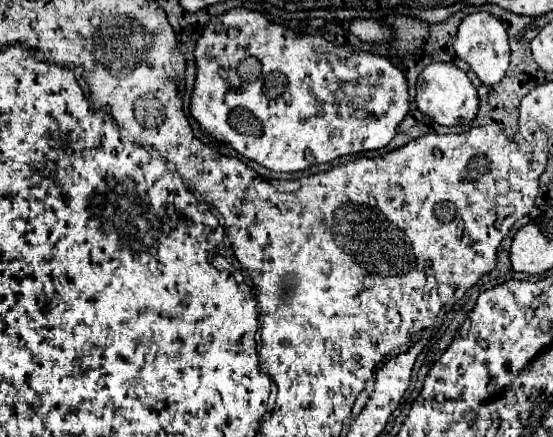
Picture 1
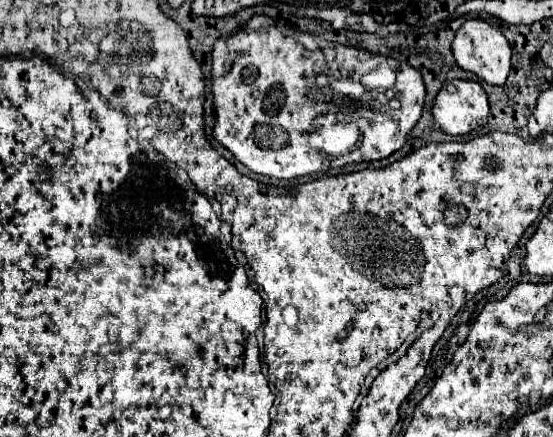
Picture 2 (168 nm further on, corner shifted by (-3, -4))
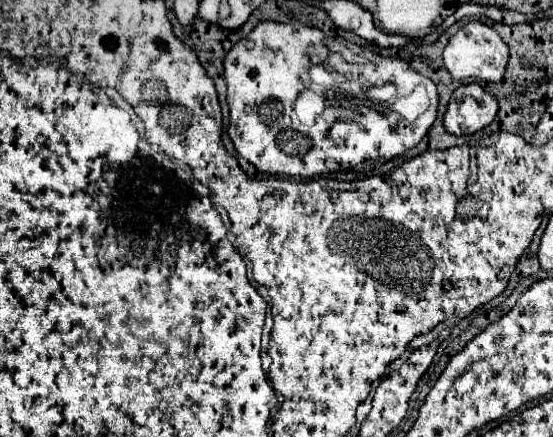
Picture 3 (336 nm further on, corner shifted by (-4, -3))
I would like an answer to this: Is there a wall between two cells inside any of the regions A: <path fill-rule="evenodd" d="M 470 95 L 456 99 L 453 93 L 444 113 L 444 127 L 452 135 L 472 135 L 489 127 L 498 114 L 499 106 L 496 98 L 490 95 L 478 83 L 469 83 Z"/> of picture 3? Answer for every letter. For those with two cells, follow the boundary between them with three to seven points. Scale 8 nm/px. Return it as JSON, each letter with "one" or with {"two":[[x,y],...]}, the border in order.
{"A":"one"}

